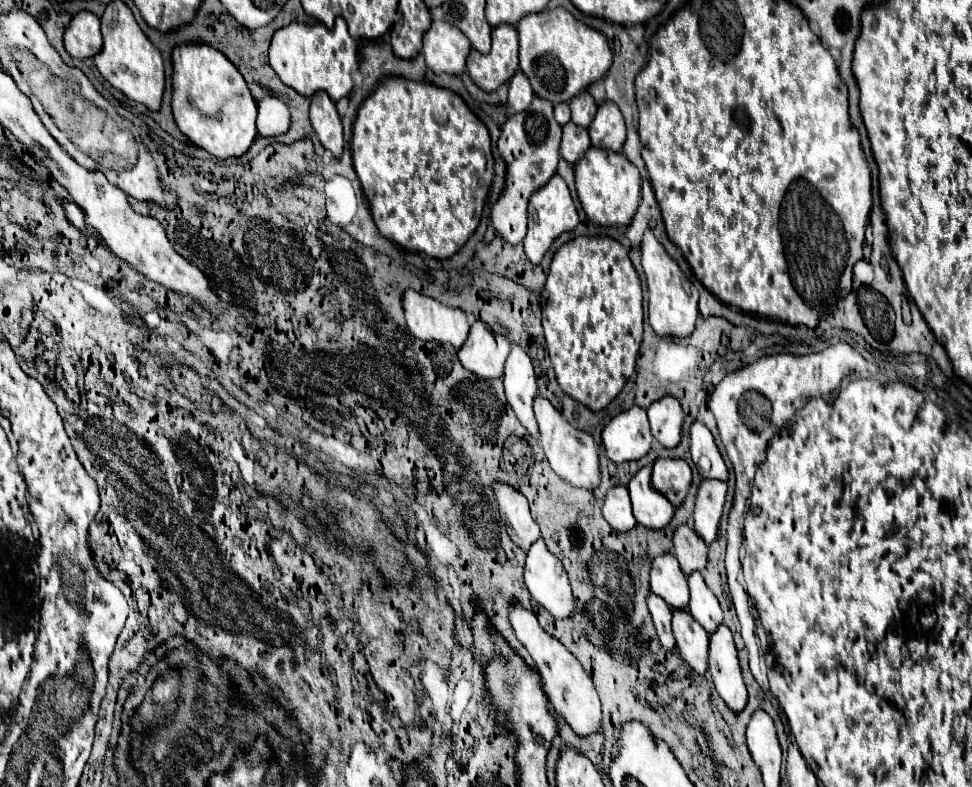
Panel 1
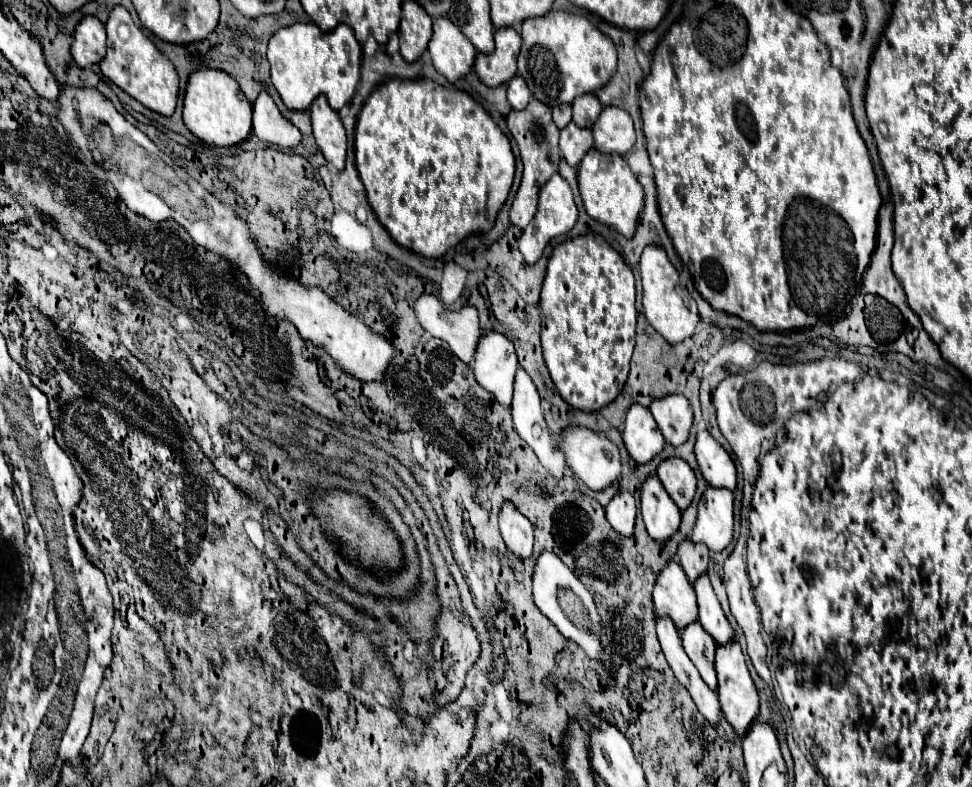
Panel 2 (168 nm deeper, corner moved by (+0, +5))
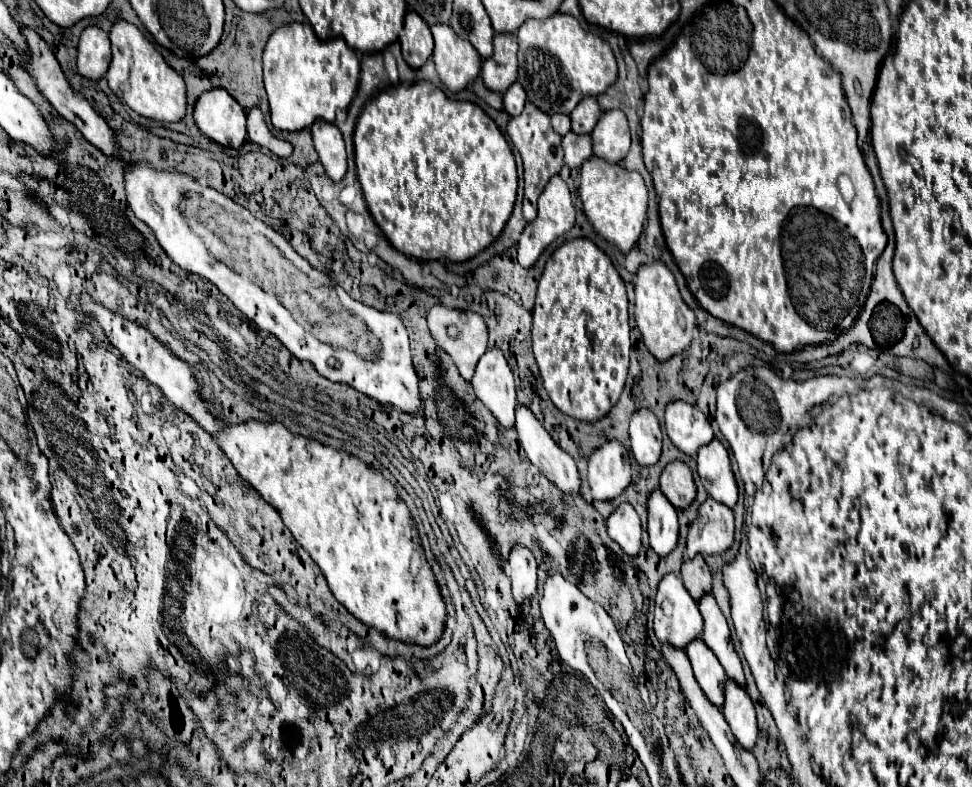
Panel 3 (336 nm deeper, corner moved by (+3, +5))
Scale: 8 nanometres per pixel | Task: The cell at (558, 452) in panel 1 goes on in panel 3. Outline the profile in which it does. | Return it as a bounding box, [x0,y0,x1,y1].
[588,440,630,500]

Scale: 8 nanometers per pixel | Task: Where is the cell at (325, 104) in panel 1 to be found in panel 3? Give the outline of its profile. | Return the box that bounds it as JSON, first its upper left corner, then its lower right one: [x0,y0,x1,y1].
[310,120,346,182]

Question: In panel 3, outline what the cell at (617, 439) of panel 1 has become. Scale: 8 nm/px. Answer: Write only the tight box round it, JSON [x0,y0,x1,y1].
[630,408,662,466]

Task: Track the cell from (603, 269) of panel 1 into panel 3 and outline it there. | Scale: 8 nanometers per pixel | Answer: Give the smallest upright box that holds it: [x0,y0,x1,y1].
[532,238,630,422]

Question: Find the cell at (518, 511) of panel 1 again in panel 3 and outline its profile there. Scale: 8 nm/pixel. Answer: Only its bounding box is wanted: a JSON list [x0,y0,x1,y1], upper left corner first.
[508,546,538,606]

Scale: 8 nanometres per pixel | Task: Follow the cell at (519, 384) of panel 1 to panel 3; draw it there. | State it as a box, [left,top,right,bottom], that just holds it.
[516,406,580,496]

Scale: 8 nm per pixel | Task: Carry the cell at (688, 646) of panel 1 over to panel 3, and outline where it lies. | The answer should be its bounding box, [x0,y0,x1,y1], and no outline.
[686,640,726,708]

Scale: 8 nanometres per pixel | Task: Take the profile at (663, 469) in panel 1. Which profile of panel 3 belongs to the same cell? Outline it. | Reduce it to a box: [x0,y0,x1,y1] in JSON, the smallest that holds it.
[660,462,696,508]

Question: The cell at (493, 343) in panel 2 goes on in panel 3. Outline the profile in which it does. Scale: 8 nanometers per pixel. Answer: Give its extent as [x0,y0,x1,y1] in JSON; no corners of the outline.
[472,348,516,428]

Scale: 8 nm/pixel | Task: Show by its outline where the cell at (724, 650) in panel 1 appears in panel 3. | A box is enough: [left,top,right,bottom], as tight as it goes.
[724,680,758,750]

